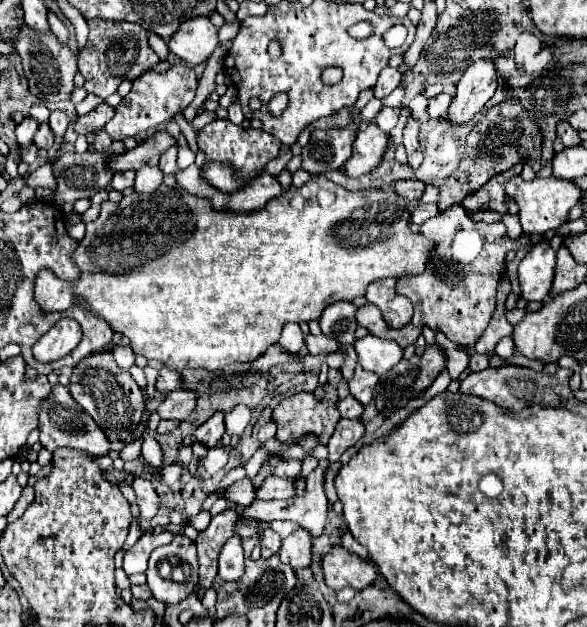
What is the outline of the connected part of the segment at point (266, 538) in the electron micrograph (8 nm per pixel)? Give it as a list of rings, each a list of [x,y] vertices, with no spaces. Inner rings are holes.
[[[265,528],[263,538],[261,538],[261,556],[263,556],[263,558],[271,558],[273,554],[279,552],[279,546],[281,546],[279,534],[273,532],[271,528]]]

